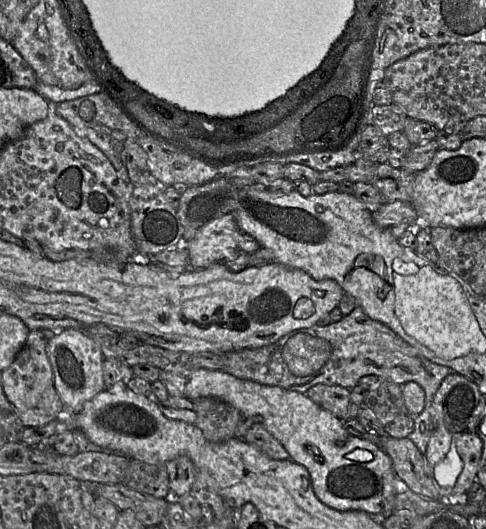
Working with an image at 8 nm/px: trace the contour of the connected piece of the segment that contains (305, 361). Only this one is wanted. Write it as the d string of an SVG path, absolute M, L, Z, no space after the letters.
M357 306L338 322L332 322L326 326L316 324L312 327L292 331L275 343L265 347L243 349L224 354L226 354L226 366L223 371L240 379L251 380L268 386L278 386L304 394L317 384L339 385L352 389L366 375L376 375L382 381L389 381L398 385L416 382L425 392L425 406L423 411L414 417L414 430L409 435L409 439L422 455L426 453L427 444L433 431L432 403L434 396L445 377L455 373L448 367L428 360L419 350L402 340L389 327L369 318L360 306Z

